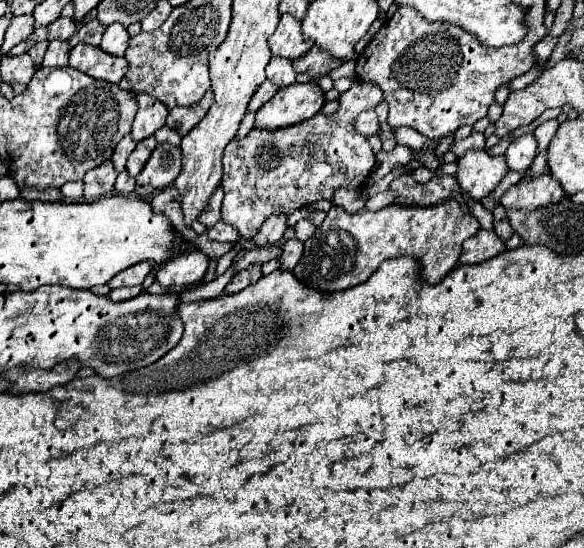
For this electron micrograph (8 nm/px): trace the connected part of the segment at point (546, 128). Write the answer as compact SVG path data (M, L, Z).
M547 120L547 122L543 122L541 126L537 126L537 128L535 128L533 136L535 136L537 144L539 144L539 152L547 150L547 146L549 146L549 140L553 138L553 134L555 134L557 126L559 126L559 122L557 122L557 120Z

